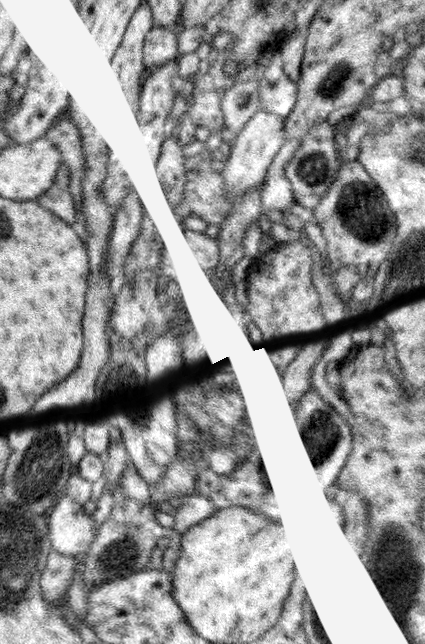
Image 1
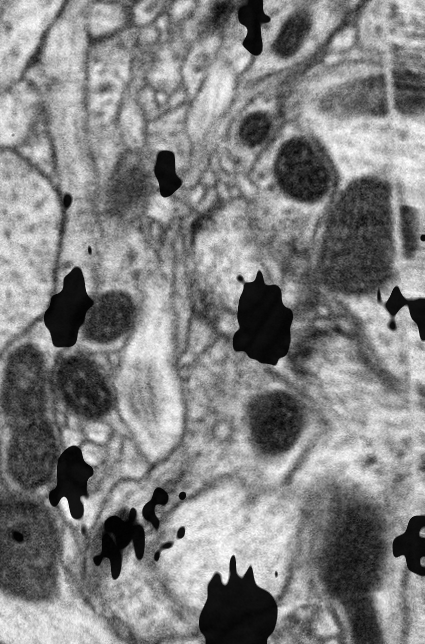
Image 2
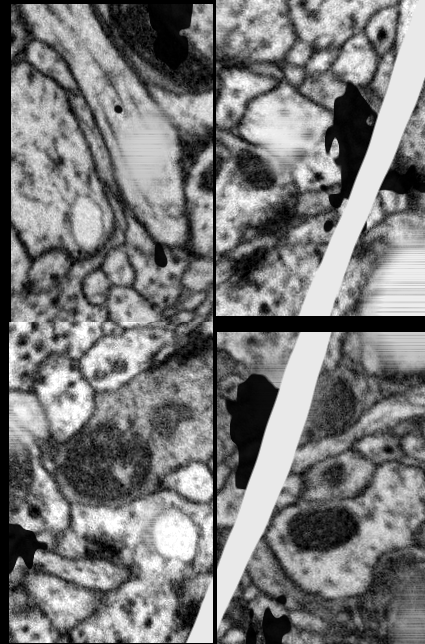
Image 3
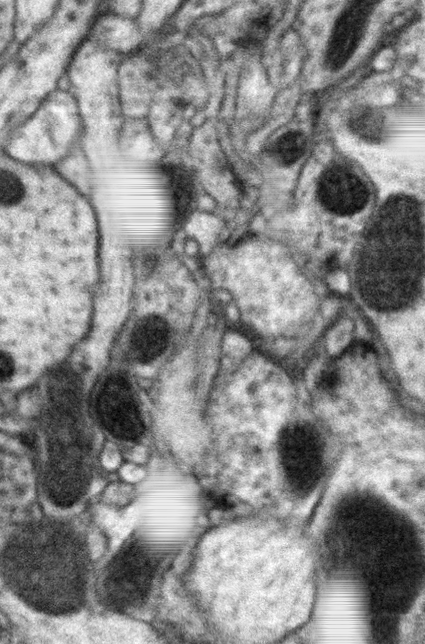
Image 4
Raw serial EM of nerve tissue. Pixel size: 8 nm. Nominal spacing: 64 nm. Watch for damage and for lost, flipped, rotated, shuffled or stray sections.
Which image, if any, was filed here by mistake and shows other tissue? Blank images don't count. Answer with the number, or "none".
3

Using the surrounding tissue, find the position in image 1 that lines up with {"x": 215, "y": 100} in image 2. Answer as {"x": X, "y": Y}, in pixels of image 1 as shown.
{"x": 263, "y": 141}

